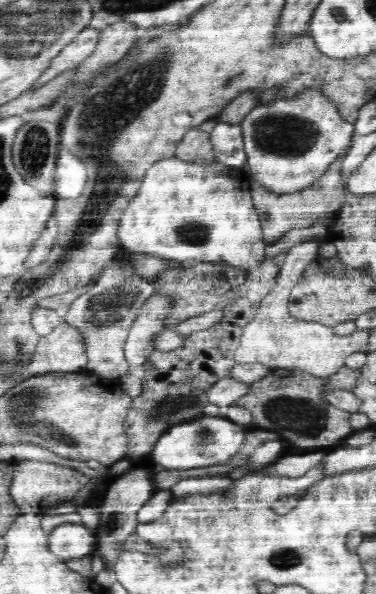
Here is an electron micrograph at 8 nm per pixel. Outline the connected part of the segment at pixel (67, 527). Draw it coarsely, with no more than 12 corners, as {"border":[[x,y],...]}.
{"border":[[81,524],[45,536],[59,561],[92,556],[96,537]]}

